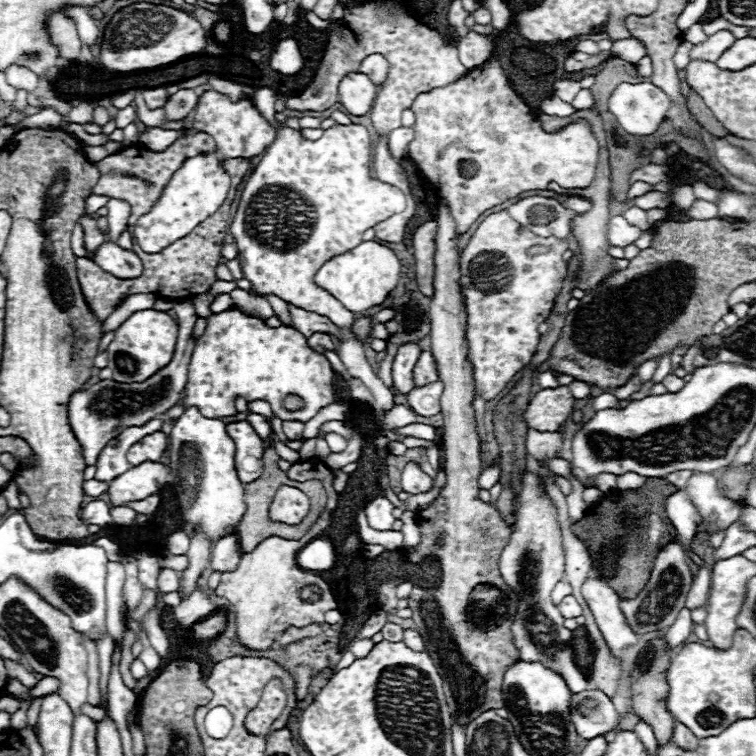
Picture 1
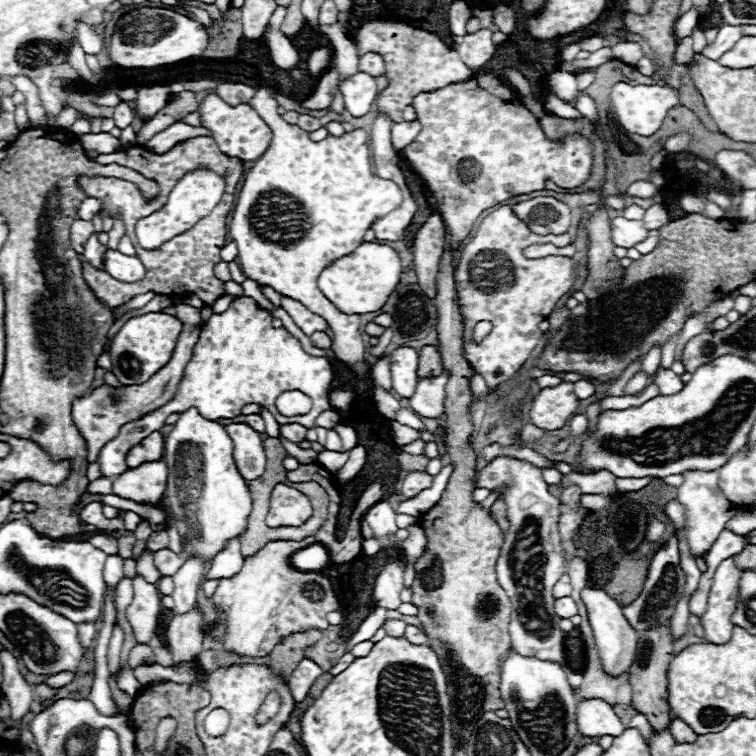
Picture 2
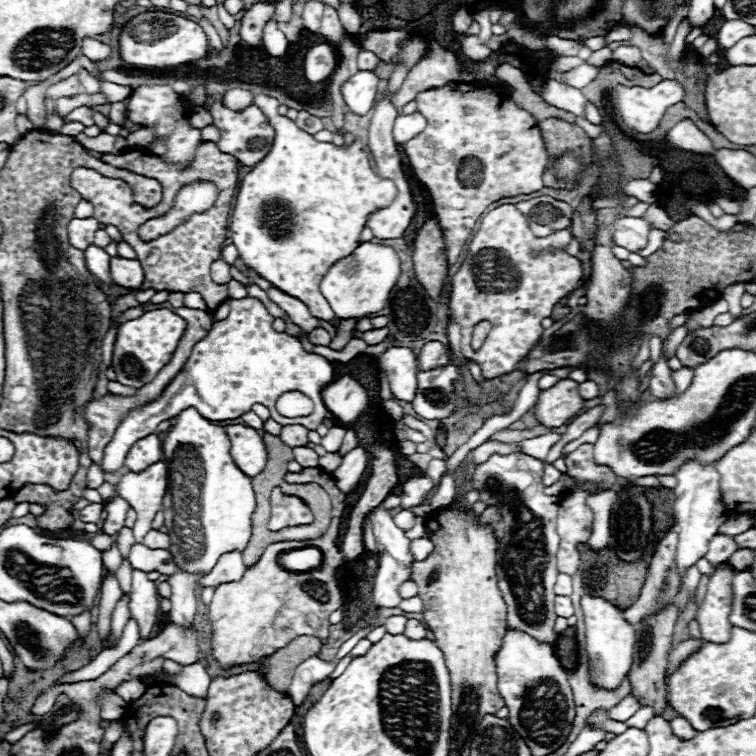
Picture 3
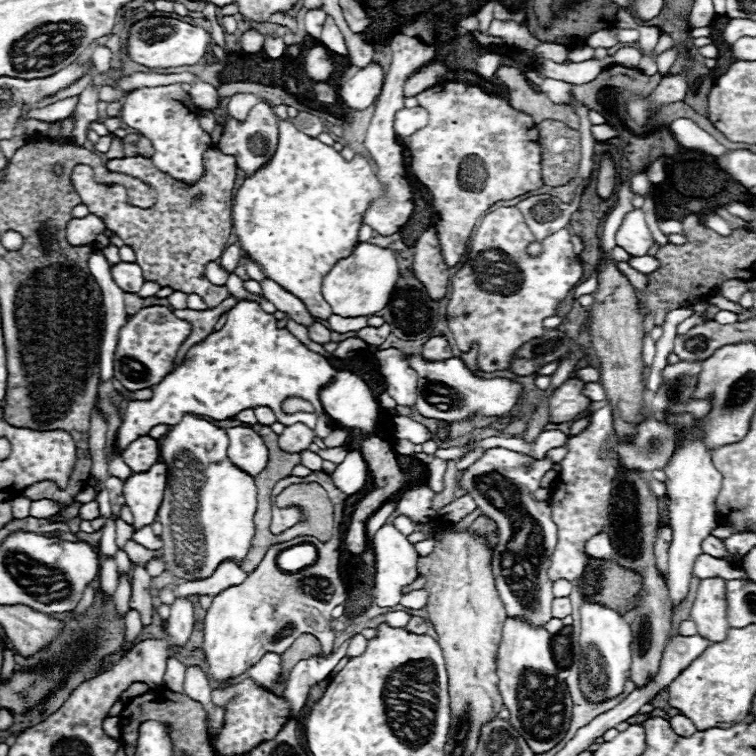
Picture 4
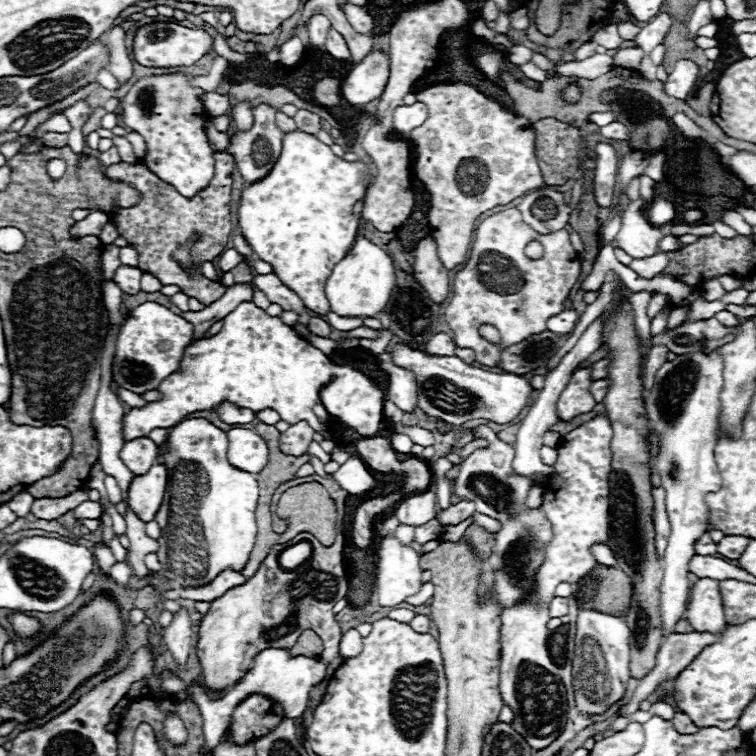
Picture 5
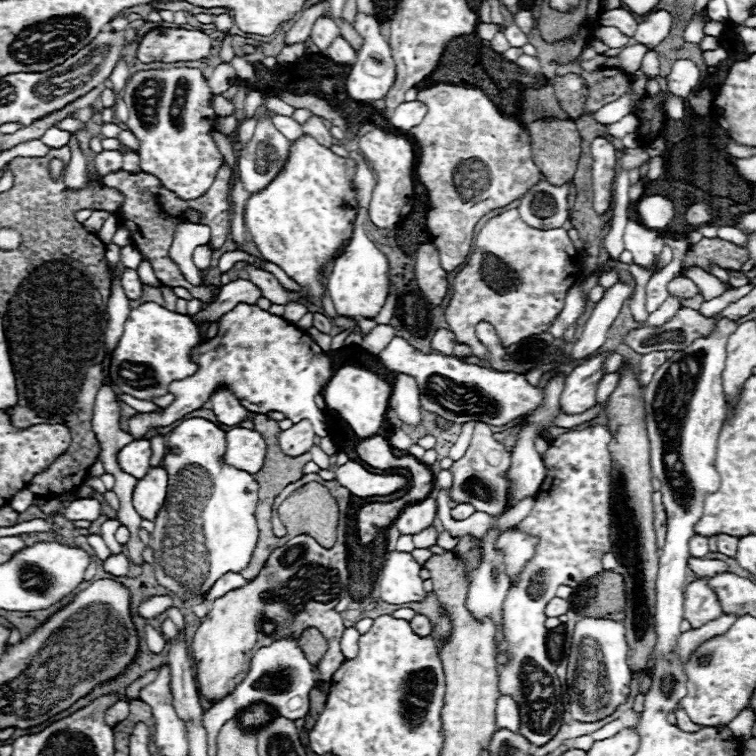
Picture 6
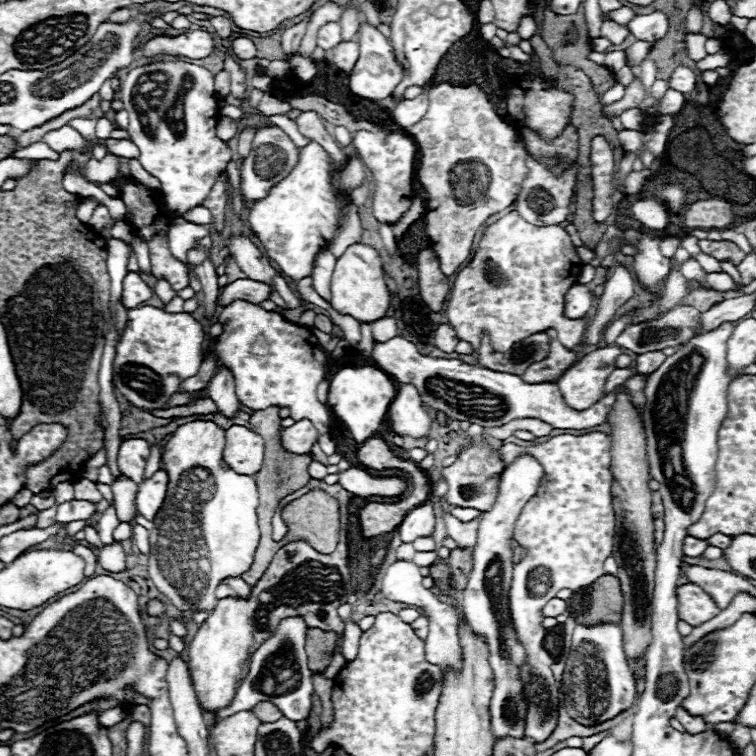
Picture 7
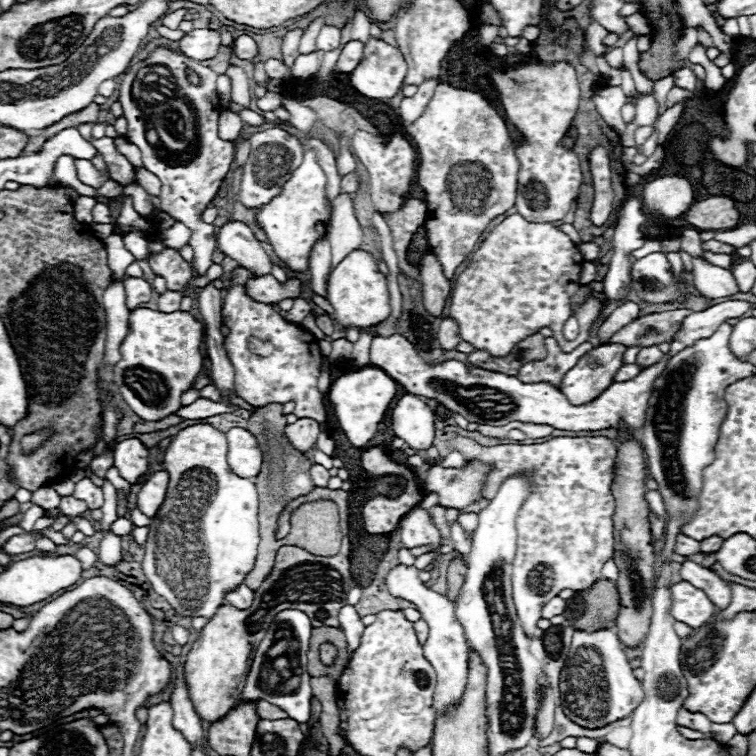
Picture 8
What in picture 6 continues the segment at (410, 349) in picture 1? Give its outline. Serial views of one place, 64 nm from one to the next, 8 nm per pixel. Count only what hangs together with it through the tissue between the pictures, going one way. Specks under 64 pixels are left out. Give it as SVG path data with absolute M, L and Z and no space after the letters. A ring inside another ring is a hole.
M398 374L392 384L392 396L390 396L390 408L398 414L398 418L404 424L420 424L420 394L416 380L412 376Z

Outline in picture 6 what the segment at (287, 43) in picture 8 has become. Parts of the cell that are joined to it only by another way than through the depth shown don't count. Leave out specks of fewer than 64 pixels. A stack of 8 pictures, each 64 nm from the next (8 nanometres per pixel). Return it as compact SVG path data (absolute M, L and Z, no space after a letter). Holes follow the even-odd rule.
M320 2L312 8L306 8L302 12L302 16L296 20L296 24L286 32L286 44L290 46L290 44L296 44L296 42L304 42L310 36L310 28L312 28L314 20L326 10L326 6L328 6L328 2Z

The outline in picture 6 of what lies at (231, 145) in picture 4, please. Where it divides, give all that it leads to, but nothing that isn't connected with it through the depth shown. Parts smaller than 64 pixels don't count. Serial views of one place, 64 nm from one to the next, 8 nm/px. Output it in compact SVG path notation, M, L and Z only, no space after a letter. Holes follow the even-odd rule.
M268 118L260 120L254 138L250 140L248 148L240 150L236 160L236 168L246 192L256 194L264 190L286 166L288 156L290 140L280 134Z

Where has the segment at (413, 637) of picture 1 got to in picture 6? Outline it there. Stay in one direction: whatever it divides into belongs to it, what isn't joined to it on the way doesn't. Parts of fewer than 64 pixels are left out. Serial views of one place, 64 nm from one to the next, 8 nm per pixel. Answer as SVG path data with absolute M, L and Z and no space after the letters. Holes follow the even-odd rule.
M418 614L418 616L414 616L414 620L410 622L410 626L414 628L414 632L418 632L418 636L428 636L430 634L430 620L426 618L426 616L422 616L422 614Z

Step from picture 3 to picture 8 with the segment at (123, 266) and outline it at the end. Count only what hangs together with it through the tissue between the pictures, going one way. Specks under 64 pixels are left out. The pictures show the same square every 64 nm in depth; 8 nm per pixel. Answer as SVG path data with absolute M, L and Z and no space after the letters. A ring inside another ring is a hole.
M128 278L124 282L124 290L126 290L126 304L128 304L130 310L134 310L140 304L148 302L152 298L152 294L154 294L152 286L142 278Z

